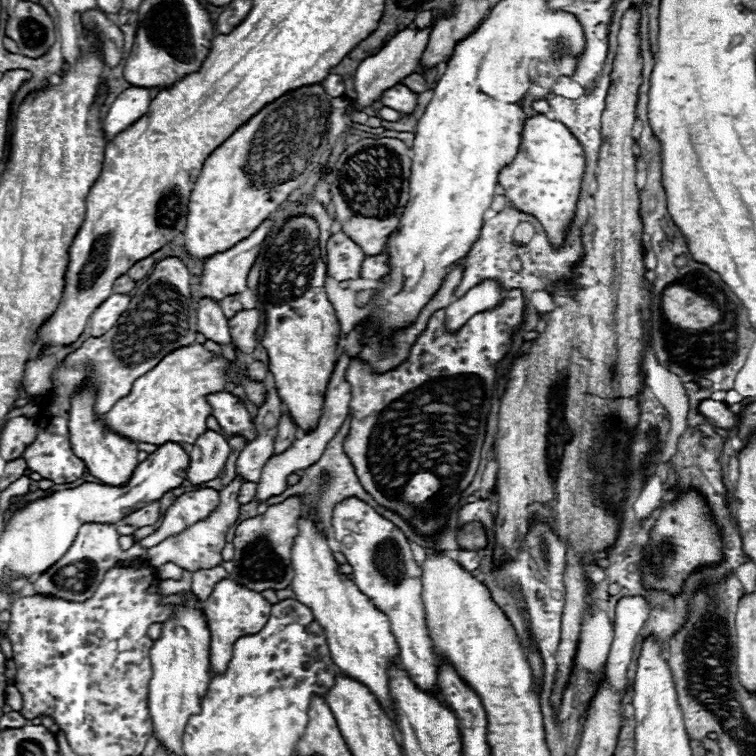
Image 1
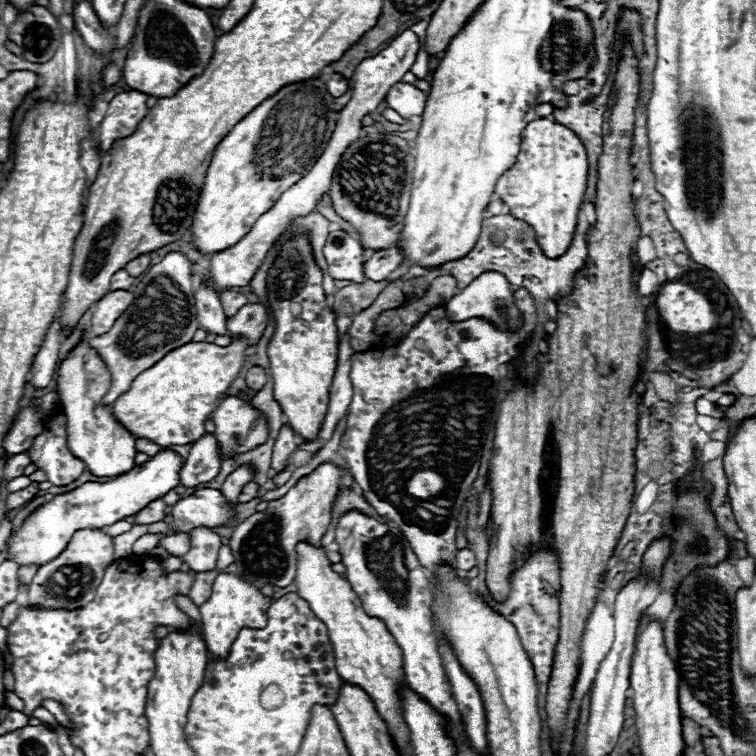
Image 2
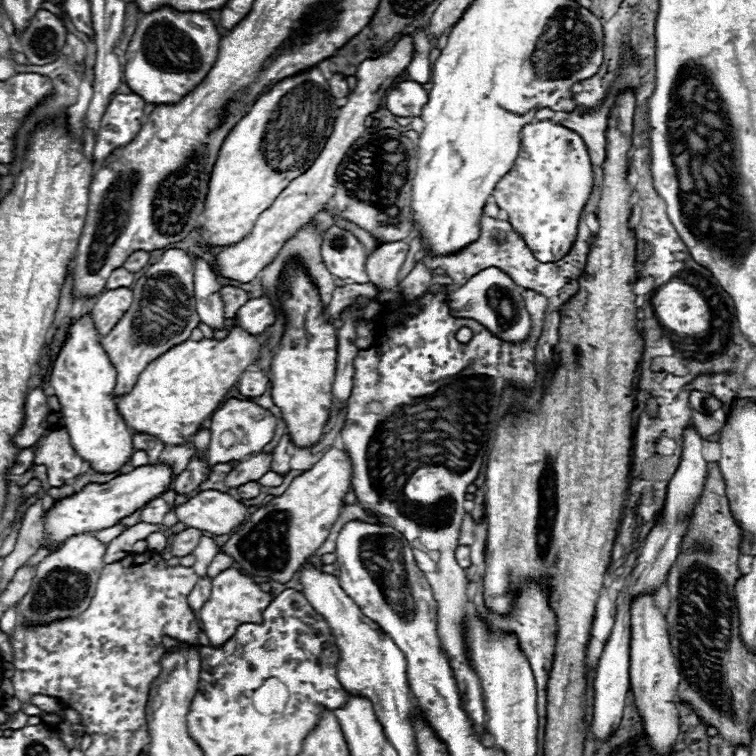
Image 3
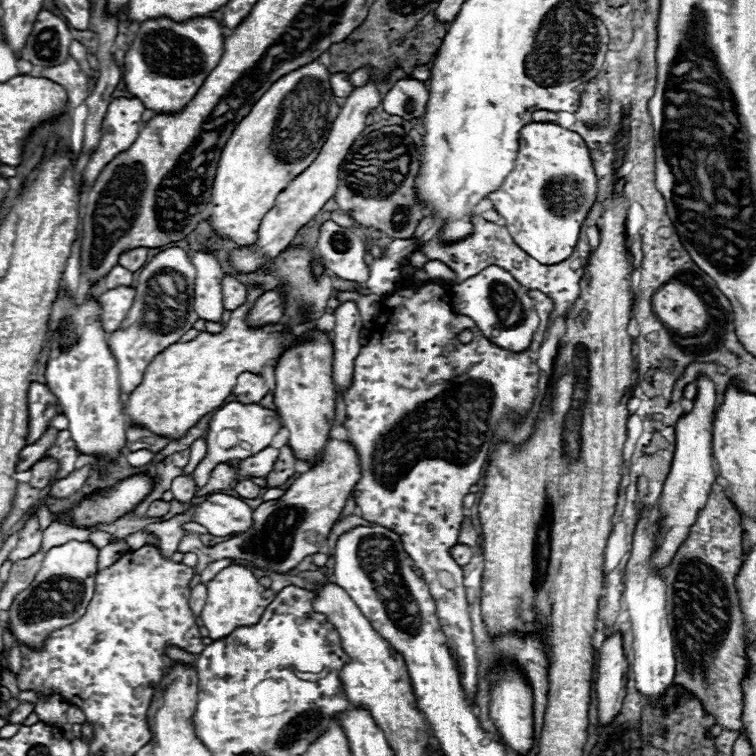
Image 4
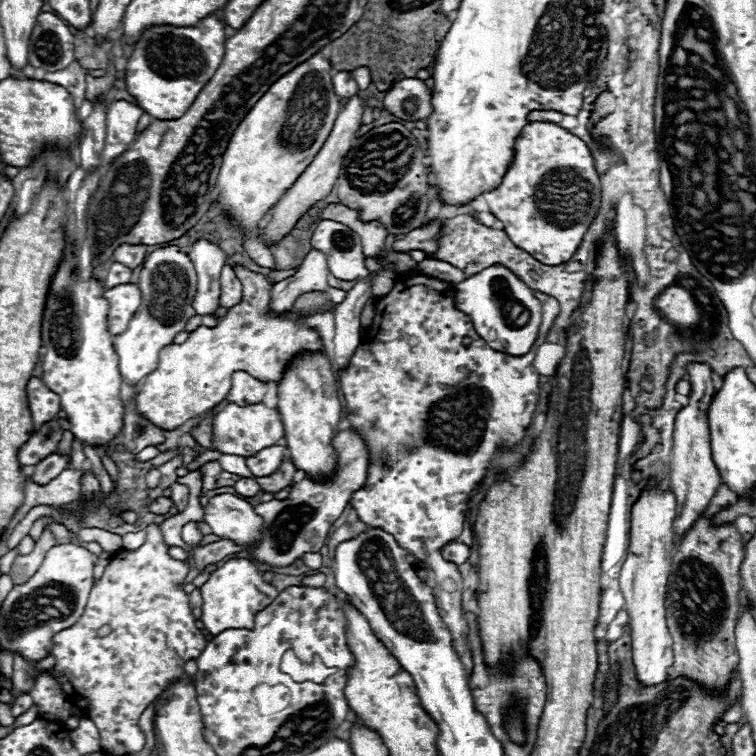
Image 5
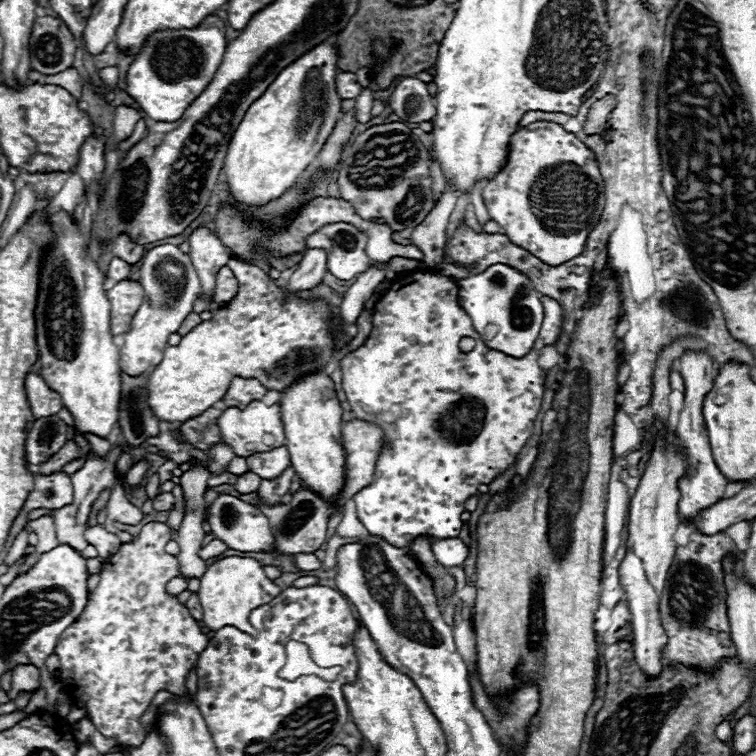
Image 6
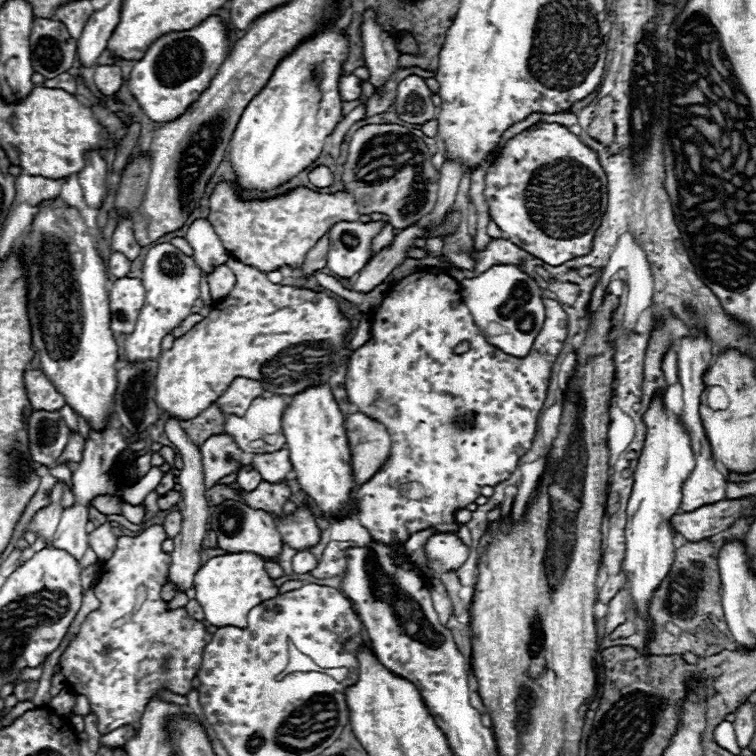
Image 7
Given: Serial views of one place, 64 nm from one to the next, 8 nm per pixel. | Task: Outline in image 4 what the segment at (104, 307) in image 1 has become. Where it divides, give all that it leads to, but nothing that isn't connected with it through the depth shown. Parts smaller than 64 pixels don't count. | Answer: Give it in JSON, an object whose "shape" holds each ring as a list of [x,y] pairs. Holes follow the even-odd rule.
{"shape":[[[118,286],[100,296],[102,304],[102,326],[108,334],[120,330],[128,310],[132,308],[136,298],[136,290],[132,286]]]}

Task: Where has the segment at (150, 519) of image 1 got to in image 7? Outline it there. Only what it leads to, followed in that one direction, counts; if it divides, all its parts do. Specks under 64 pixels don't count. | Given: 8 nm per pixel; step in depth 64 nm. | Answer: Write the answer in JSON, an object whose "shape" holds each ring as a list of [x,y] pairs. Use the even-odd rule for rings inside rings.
{"shape":[[[170,490],[166,496],[158,498],[158,508],[160,508],[160,510],[172,510],[178,502],[180,502],[180,492]]]}

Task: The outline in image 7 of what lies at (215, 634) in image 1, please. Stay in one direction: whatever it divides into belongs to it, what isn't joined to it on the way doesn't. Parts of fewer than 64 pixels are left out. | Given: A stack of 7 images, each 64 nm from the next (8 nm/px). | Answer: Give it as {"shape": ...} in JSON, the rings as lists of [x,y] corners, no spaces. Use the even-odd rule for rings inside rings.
{"shape":[[[236,552],[210,558],[194,574],[194,590],[196,590],[196,602],[202,606],[206,620],[218,628],[220,626],[244,628],[248,610],[278,594],[278,586],[268,576],[264,560],[250,552]]]}

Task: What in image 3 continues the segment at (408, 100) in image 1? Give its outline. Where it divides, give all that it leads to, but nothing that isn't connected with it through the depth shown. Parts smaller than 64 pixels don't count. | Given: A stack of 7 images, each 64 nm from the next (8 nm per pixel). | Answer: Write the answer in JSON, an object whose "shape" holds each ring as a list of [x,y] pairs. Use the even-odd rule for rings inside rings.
{"shape":[[[414,80],[398,82],[384,98],[384,108],[400,118],[414,118],[422,114],[422,106],[428,102],[428,92]]]}

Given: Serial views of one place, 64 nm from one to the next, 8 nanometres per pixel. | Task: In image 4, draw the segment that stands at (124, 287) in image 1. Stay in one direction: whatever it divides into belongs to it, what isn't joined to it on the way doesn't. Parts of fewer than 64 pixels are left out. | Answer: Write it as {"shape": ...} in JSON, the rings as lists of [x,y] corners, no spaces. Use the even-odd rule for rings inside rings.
{"shape":[[[114,266],[108,276],[106,276],[106,288],[112,288],[112,286],[130,286],[132,284],[132,272],[122,268],[122,266]]]}

